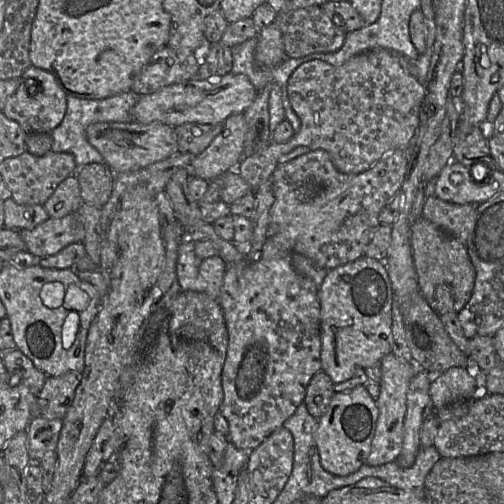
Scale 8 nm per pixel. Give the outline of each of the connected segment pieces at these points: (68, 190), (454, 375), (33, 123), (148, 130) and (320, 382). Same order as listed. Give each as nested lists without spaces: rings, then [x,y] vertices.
[[[77,173],[63,180],[43,207],[50,218],[63,218],[75,214],[81,203],[81,191]]]
[[[452,367],[440,374],[433,374],[429,393],[435,409],[488,394],[484,388],[478,388],[476,378],[462,367]]]
[[[31,65],[21,75],[17,91],[8,98],[2,112],[7,118],[18,122],[27,133],[51,133],[62,122],[66,111],[67,94],[60,87],[54,75]]]
[[[133,120],[93,123],[86,128],[86,138],[114,173],[139,170],[179,153],[174,127],[158,121],[149,124]]]
[[[320,370],[311,378],[303,402],[308,412],[319,419],[326,413],[334,393],[331,378]]]

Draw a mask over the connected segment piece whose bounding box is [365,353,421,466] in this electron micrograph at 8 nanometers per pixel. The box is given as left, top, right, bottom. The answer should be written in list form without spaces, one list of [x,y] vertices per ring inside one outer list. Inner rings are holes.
[[[393,353],[385,355],[380,361],[380,393],[376,401],[379,416],[376,430],[366,464],[376,466],[395,461],[400,454],[404,439],[404,421],[406,416],[407,391],[411,379],[421,370],[415,362],[399,359]]]

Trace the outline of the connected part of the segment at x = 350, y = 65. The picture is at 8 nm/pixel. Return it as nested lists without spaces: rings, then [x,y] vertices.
[[[389,50],[365,51],[338,67],[320,60],[307,61],[292,73],[287,91],[291,107],[301,121],[301,128],[289,141],[271,143],[262,151],[242,158],[237,171],[254,191],[271,177],[279,164],[279,157],[298,146],[326,151],[342,173],[358,174],[368,170],[389,152],[410,145],[420,123],[420,110],[426,95],[425,86],[407,73],[396,54]]]

